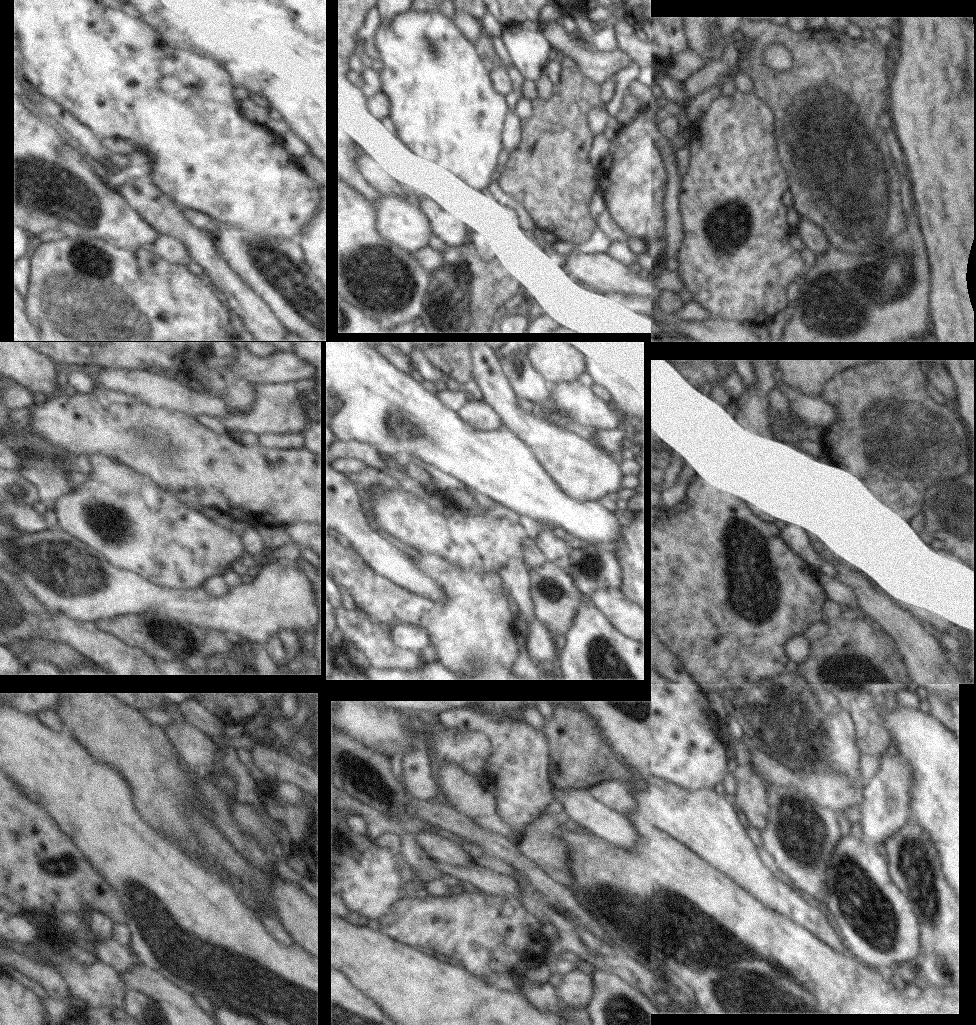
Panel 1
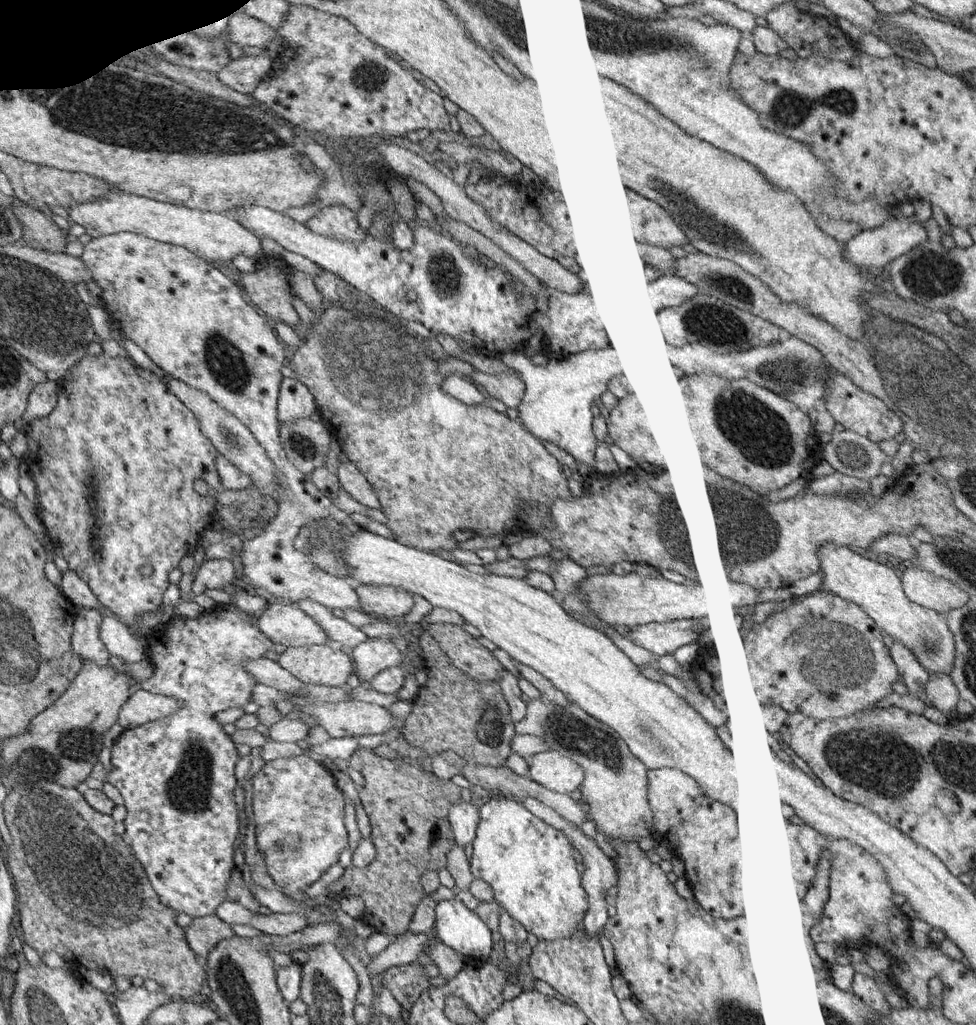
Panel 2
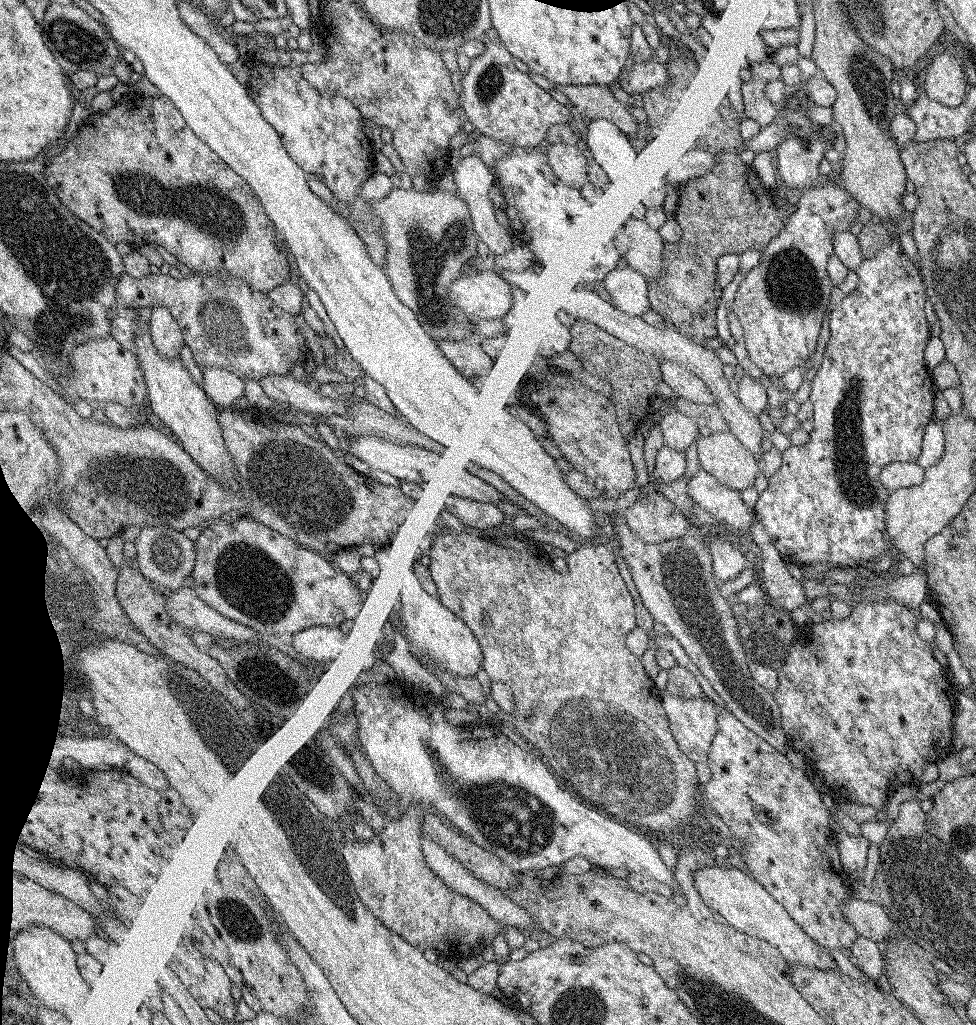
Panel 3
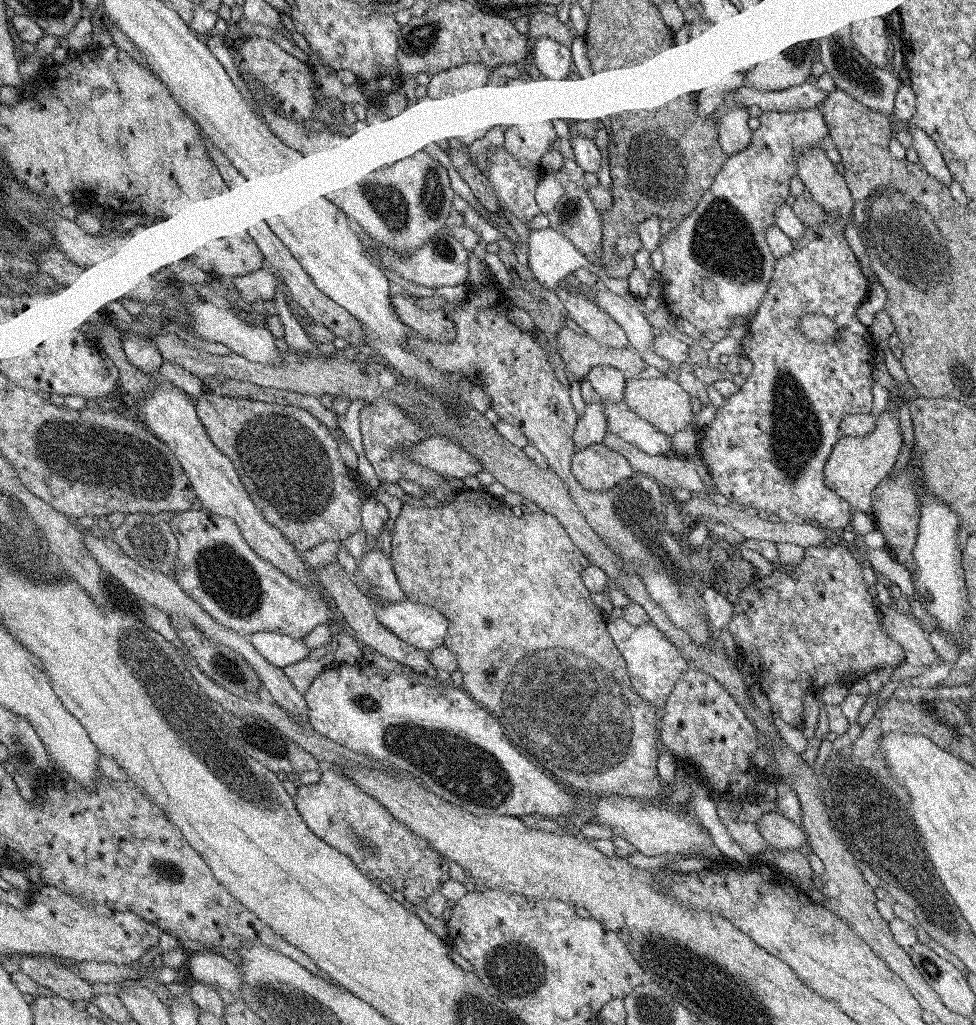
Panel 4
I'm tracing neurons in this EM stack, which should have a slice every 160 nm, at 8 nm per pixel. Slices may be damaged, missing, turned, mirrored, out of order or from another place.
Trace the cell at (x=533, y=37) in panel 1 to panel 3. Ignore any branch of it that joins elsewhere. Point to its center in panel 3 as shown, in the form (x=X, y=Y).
(x=610, y=145)

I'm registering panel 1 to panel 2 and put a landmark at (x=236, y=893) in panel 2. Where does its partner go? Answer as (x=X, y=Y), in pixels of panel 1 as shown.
(x=696, y=124)

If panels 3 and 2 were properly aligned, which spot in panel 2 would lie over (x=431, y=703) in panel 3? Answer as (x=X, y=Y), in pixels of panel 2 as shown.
(x=540, y=362)

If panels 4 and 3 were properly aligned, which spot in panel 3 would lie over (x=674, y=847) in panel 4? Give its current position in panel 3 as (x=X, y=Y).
(x=741, y=910)

